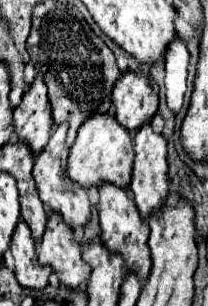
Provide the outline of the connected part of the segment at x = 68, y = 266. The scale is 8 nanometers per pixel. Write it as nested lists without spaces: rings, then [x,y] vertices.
[[[49,214],[45,236],[37,246],[39,264],[51,266],[59,282],[71,290],[85,290],[89,282],[89,266],[81,260],[81,246],[73,238],[59,214]]]

